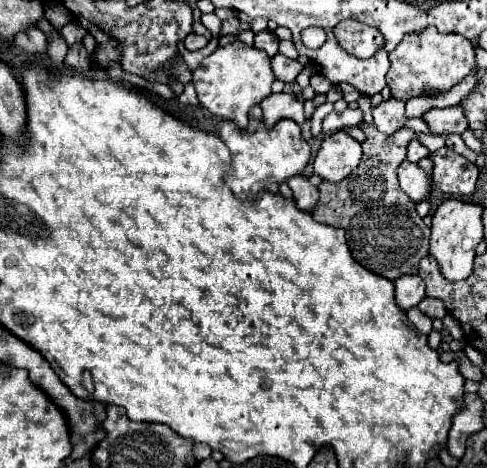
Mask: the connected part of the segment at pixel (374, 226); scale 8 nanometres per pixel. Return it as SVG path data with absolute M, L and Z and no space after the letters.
M361 124L369 138L363 142L363 158L343 182L319 184L319 202L311 216L317 222L343 228L353 258L367 270L397 280L403 274L417 274L419 262L429 254L429 228L415 210L415 202L403 194L397 182L397 166L407 158L407 144L415 132L399 130L391 136L379 132L375 124Z

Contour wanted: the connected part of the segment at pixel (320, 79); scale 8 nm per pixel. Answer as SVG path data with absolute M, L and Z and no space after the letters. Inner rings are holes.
M316 73L311 77L310 85L317 94L326 94L333 87L321 73Z

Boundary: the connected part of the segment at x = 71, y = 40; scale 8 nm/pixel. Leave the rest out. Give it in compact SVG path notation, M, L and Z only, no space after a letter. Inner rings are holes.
M71 22L61 29L61 34L64 36L68 46L82 43L84 36L87 34L86 30L78 23Z

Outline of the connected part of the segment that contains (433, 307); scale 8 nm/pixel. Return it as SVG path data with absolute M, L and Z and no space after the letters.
M423 298L423 302L421 302L417 308L419 308L425 316L429 316L431 320L433 320L433 318L443 318L443 316L447 314L443 302L439 302L439 300L435 300L435 298Z

